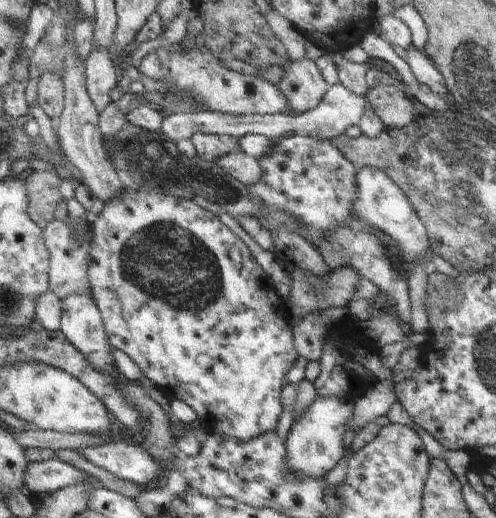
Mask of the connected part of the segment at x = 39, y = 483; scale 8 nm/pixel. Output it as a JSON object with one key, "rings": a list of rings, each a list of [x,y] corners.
{"rings":[[[57,458],[27,463],[23,488],[36,499],[44,493],[53,493],[66,486],[76,486],[84,484],[86,480],[95,480],[90,474]]]}

